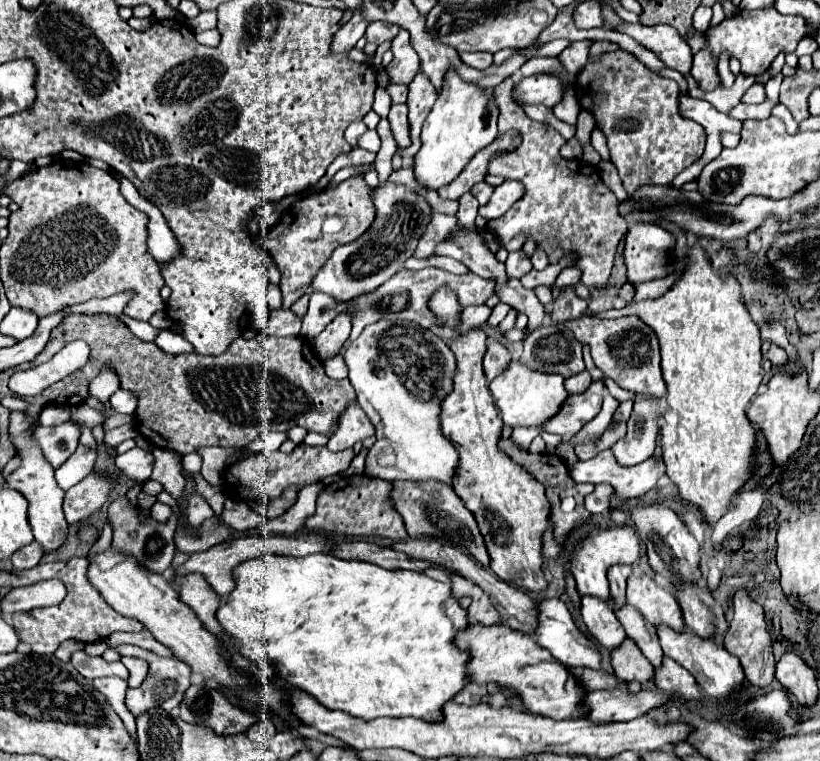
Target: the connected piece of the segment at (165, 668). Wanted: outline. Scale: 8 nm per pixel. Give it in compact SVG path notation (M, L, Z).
M118 645L114 647L114 651L118 651L120 655L134 655L138 659L148 661L148 677L146 681L138 687L138 689L128 689L126 691L126 707L128 711L138 717L140 713L146 713L152 707L160 707L166 713L170 713L172 709L176 709L184 697L184 691L190 687L190 667L178 659L168 659L168 657L158 657L152 651L146 651L142 647L136 645Z

